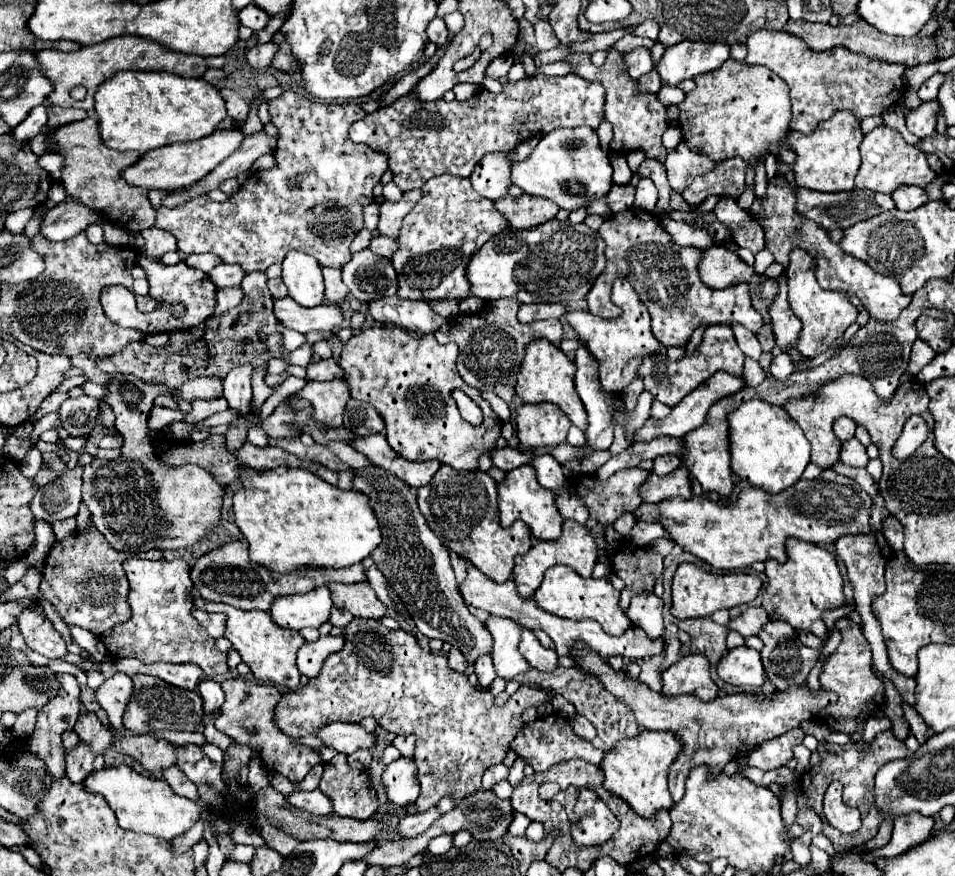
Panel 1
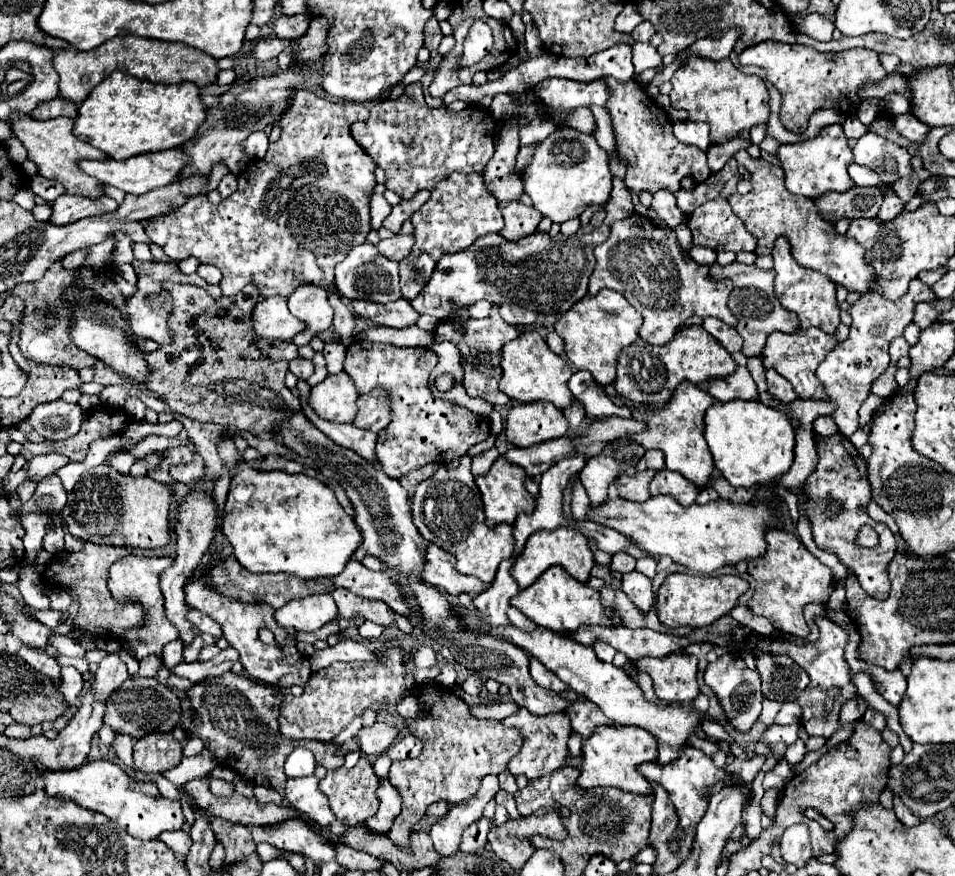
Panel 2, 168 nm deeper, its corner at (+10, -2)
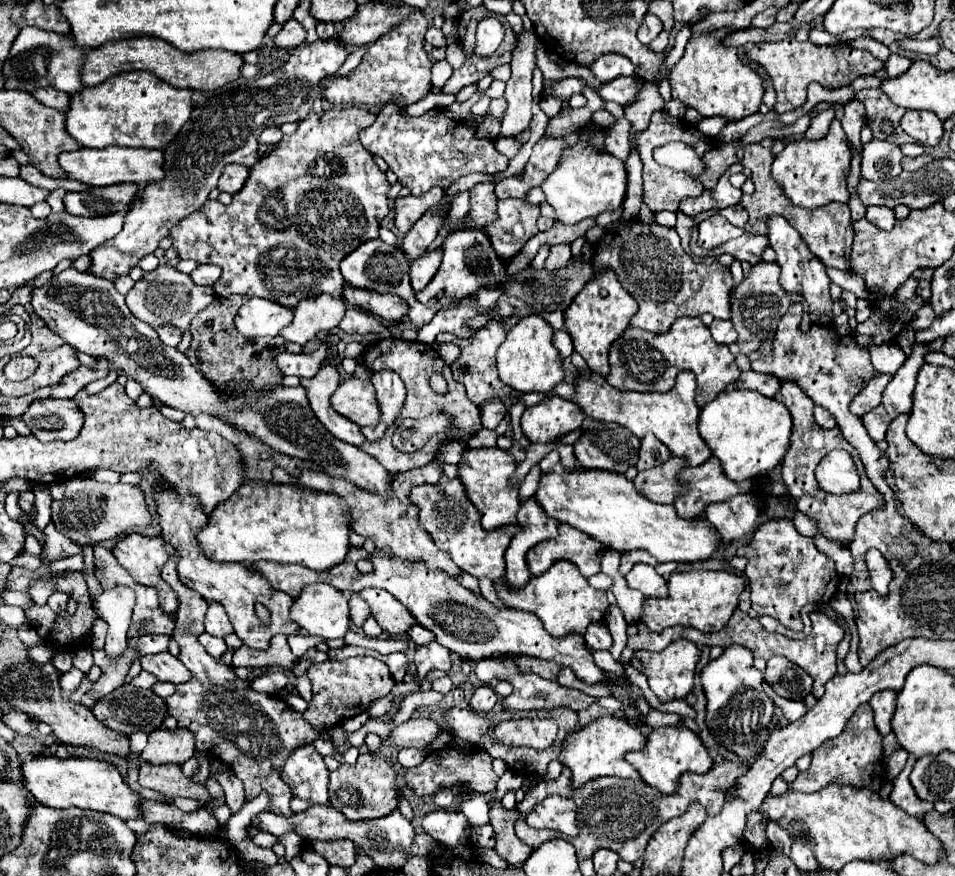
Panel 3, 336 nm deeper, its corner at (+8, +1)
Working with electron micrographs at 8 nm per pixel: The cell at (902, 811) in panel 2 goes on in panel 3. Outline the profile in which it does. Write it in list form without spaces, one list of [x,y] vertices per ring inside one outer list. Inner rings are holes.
[[[909,760],[907,766],[905,766],[905,770],[901,772],[901,776],[893,780],[893,792],[891,792],[889,798],[891,798],[893,804],[897,804],[897,806],[899,806],[901,810],[905,810],[907,814],[919,818],[919,816],[927,814],[927,812],[933,808],[933,804],[923,802],[923,800],[919,800],[919,798],[915,796],[915,790],[911,788],[911,782],[909,782],[911,768],[913,768],[913,760]]]

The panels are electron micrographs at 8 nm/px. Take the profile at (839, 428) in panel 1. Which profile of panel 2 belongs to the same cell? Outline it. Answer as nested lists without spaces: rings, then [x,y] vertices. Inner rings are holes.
[[[817,417],[813,421],[813,429],[815,429],[817,435],[825,435],[825,437],[837,433],[837,425],[835,425],[835,421],[831,417]]]

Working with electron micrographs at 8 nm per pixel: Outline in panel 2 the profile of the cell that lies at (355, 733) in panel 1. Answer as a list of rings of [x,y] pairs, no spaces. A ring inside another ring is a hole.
[[[375,723],[371,727],[361,727],[355,735],[361,753],[365,755],[381,755],[385,753],[397,739],[399,731],[389,723]]]

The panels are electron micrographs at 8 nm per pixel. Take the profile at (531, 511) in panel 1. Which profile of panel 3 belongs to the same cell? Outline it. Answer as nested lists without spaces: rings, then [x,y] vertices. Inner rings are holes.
[[[467,448],[457,464],[457,478],[461,480],[469,500],[475,504],[479,512],[481,528],[493,530],[503,524],[515,524],[517,522],[517,510],[519,510],[519,490],[509,486],[509,478],[517,468],[515,458],[511,452],[505,452],[501,448]]]

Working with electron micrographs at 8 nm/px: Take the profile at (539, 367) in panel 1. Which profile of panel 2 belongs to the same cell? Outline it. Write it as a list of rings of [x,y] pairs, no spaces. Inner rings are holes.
[[[527,331],[503,347],[501,369],[503,369],[501,391],[509,399],[515,399],[519,403],[531,403],[531,401],[545,399],[545,401],[551,401],[561,411],[571,407],[573,395],[567,387],[567,381],[573,375],[573,367],[565,359],[555,355],[537,331]]]

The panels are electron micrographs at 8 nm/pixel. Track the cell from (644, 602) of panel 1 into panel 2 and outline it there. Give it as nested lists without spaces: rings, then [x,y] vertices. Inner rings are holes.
[[[631,571],[623,575],[623,585],[621,585],[623,593],[637,605],[637,609],[641,613],[647,613],[653,605],[653,591],[651,591],[651,581],[639,573],[639,571]]]

